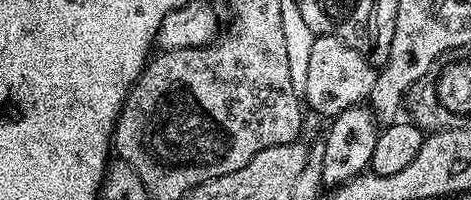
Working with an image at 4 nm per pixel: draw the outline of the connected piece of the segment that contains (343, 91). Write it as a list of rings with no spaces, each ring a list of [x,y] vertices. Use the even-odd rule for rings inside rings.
[[[316,36],[313,51],[309,53],[309,70],[305,73],[301,96],[310,111],[312,108],[319,116],[333,118],[341,114],[341,110],[362,105],[370,97],[376,75],[376,65],[336,36]]]

